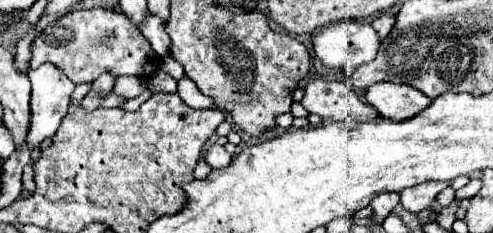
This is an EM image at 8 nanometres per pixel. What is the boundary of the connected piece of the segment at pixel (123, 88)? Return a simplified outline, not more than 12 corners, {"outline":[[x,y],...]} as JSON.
{"outline":[[117,78],[113,92],[133,99],[147,88],[140,78]]}

